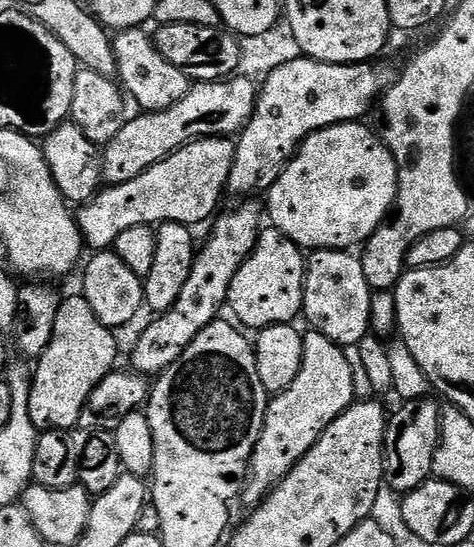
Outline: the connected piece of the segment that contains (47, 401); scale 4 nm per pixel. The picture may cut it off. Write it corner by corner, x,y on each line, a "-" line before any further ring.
75,293
71,299
63,298
56,313
56,329
48,349
36,360
30,380
30,396
28,397
28,413
32,417
32,425
41,433
44,431
70,431
77,428
81,411
92,391
115,370
118,359
118,343
114,340
115,332
105,327
92,313
92,305
81,294

